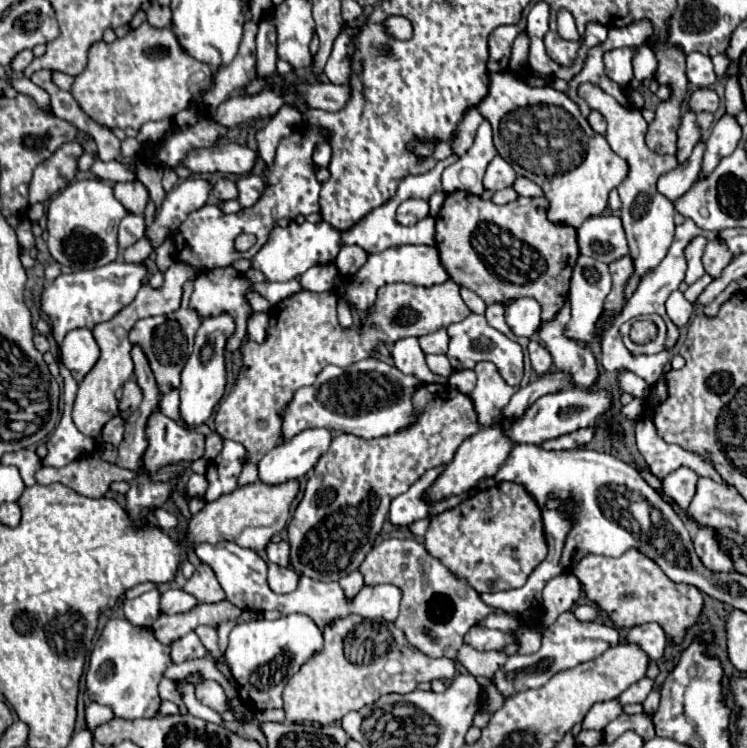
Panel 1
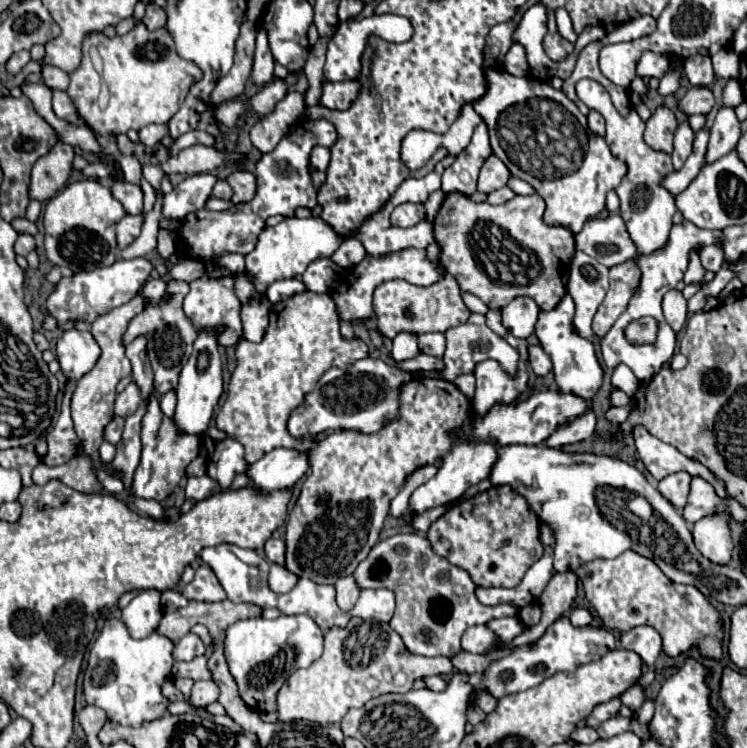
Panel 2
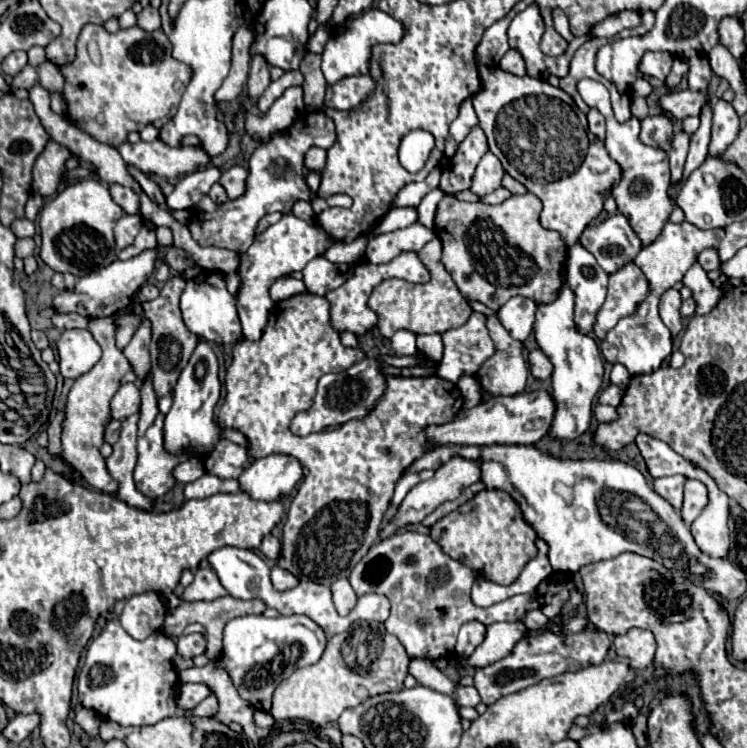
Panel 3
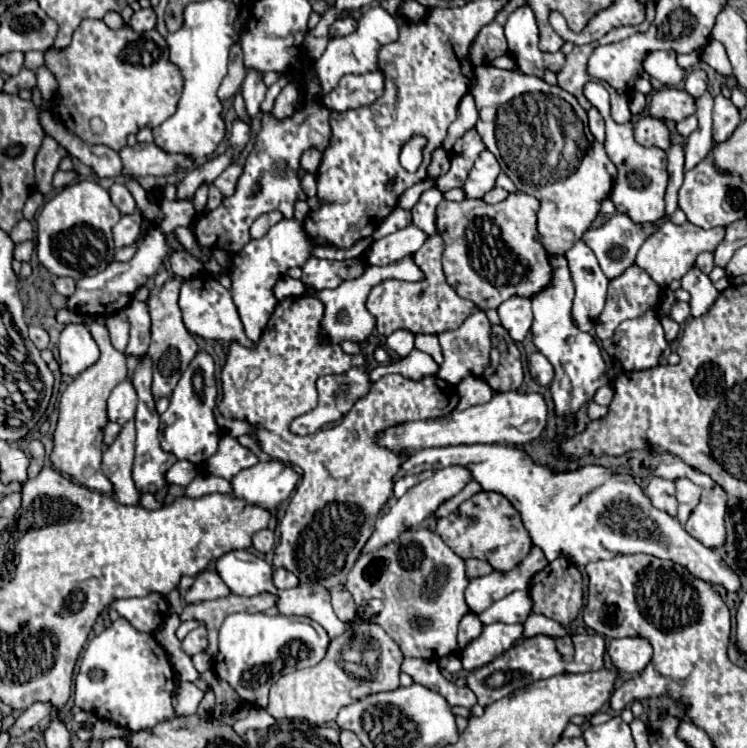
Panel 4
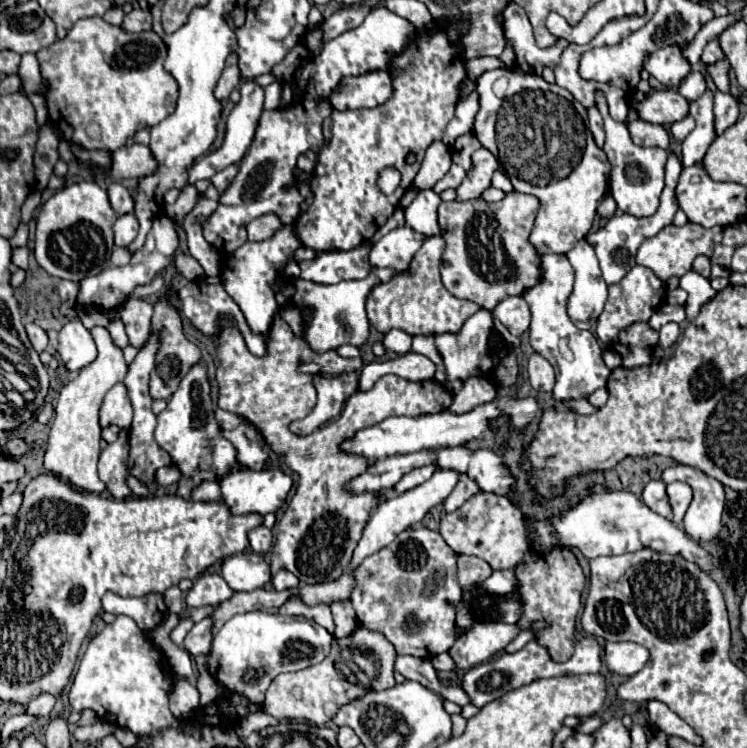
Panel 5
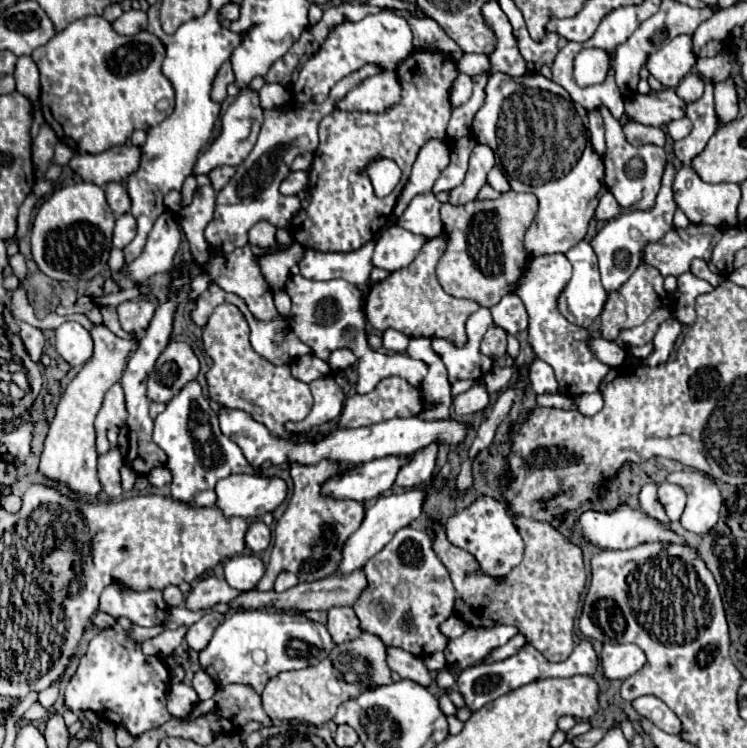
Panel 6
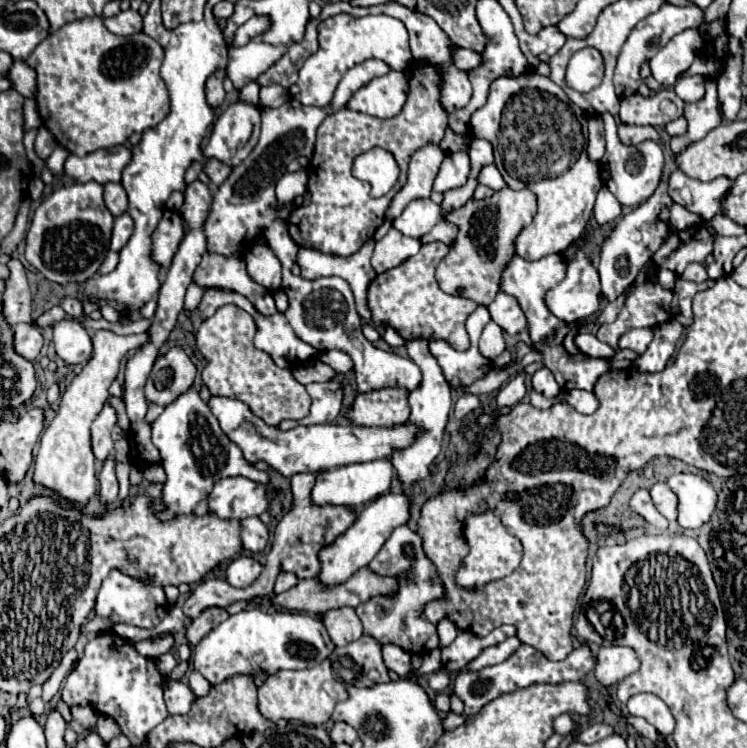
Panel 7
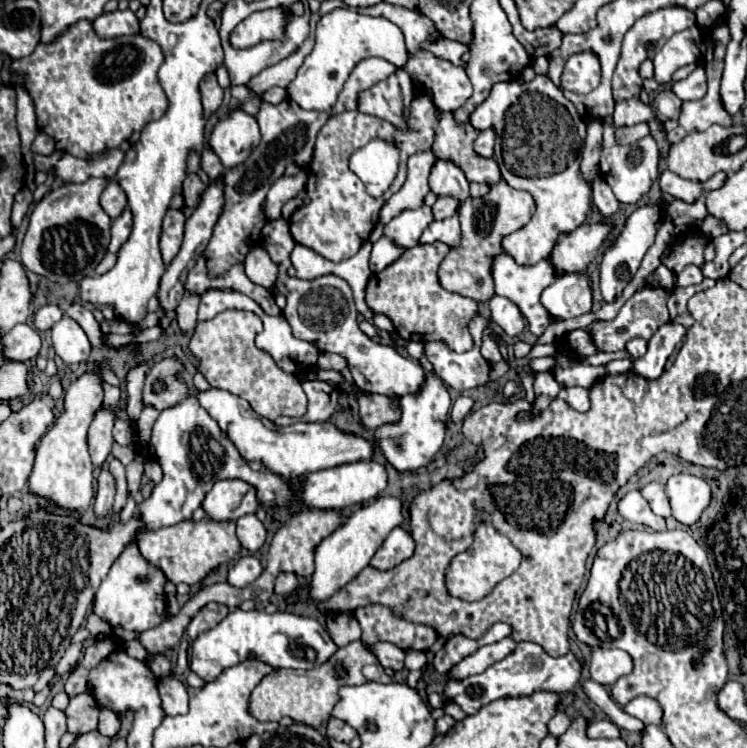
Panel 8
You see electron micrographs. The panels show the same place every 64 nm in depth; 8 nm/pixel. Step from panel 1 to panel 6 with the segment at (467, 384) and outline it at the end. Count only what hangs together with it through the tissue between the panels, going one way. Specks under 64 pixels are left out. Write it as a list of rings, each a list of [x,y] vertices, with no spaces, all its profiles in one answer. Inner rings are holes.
[[[476,380],[464,394],[458,394],[452,398],[452,406],[458,416],[480,412],[488,404],[490,404],[490,394],[488,394],[488,388],[482,380]]]

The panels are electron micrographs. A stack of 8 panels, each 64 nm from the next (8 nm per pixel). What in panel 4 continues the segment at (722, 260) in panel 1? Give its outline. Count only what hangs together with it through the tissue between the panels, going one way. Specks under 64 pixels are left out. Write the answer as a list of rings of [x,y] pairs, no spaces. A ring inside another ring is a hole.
[[[702,252],[702,254],[698,256],[698,260],[696,260],[696,266],[698,266],[704,274],[710,274],[712,268],[716,266],[716,264],[714,264],[714,254],[712,254],[712,252]]]

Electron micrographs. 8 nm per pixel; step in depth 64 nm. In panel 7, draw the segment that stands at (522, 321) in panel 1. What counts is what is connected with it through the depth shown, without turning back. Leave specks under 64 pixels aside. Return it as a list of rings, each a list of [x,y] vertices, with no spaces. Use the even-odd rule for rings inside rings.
[[[498,292],[496,300],[488,306],[492,320],[506,332],[506,334],[518,334],[526,328],[526,316],[514,296],[508,296],[504,292]]]

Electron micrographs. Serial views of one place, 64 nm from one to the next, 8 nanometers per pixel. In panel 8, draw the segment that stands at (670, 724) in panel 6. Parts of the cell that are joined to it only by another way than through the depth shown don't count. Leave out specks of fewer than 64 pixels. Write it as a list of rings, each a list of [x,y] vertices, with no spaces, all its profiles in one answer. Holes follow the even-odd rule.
[[[636,696],[626,706],[624,712],[628,712],[634,718],[640,718],[644,724],[656,724],[664,728],[664,710],[658,704],[658,700],[650,696]]]

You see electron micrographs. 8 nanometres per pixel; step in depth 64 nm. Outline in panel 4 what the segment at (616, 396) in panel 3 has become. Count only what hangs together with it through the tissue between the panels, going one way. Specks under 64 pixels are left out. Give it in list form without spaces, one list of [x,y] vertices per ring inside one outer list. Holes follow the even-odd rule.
[[[606,384],[604,388],[600,388],[600,390],[596,392],[594,402],[602,404],[602,406],[608,406],[608,404],[612,402],[612,396],[614,396],[614,388],[612,388],[612,384]]]

